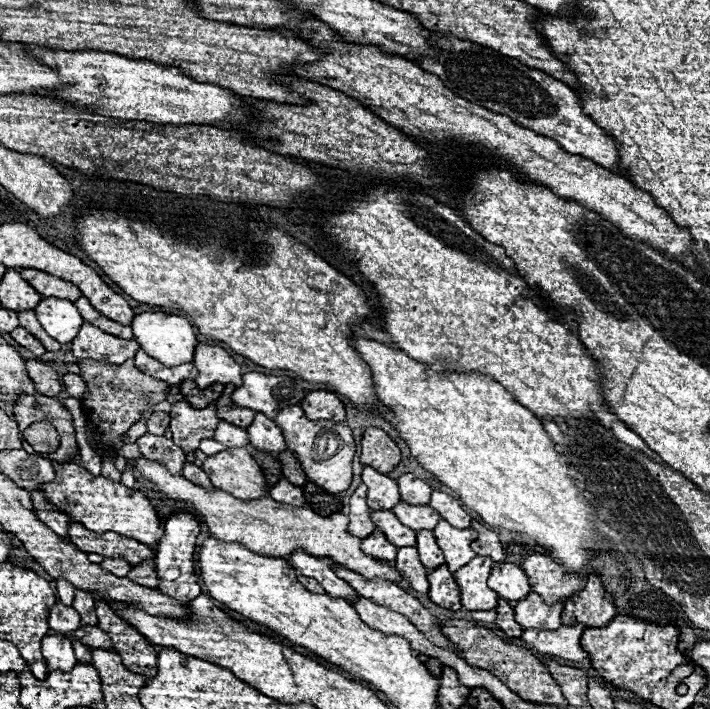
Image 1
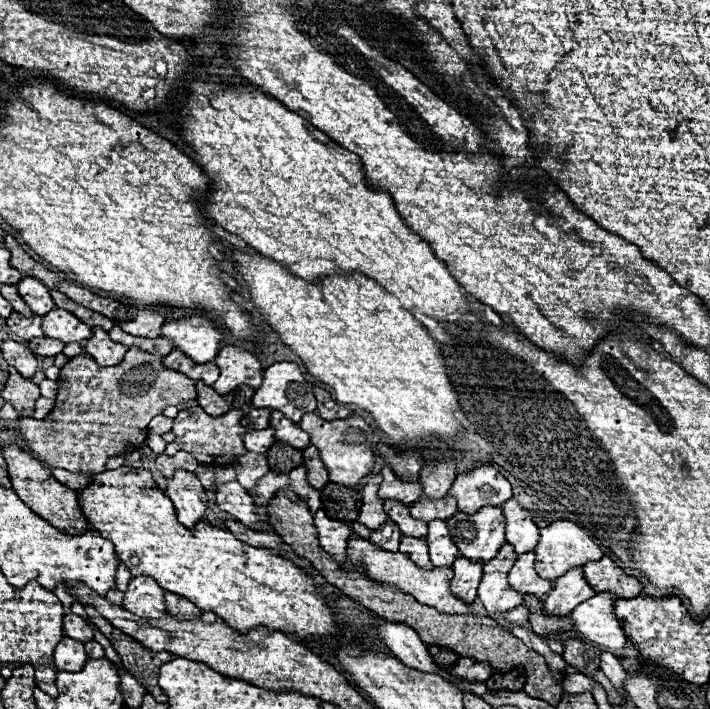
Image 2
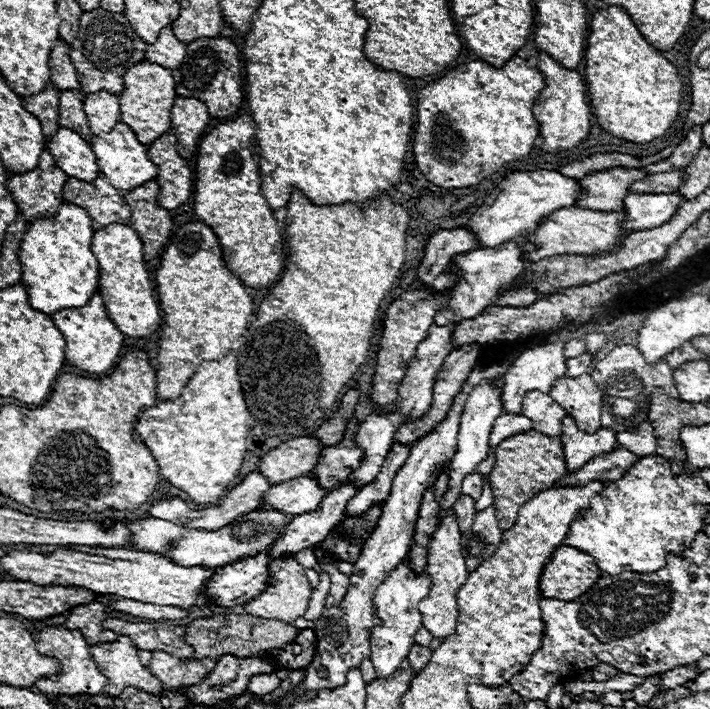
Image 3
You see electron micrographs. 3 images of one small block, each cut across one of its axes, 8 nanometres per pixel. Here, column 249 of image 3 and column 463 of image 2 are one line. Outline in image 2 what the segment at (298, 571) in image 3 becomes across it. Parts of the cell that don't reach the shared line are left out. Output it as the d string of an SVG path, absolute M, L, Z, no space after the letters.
M354 538L348 540L348 548L346 548L346 558L352 566L360 566L366 570L366 576L378 584L390 584L396 586L398 590L402 590L404 594L414 596L420 604L432 606L438 612L444 614L468 614L470 612L470 604L458 600L456 596L452 596L450 592L450 580L452 580L452 568L432 568L432 570L420 570L412 564L412 560L408 560L408 556L400 554L400 552L388 552L382 550L374 544L370 544L368 540L362 538Z

